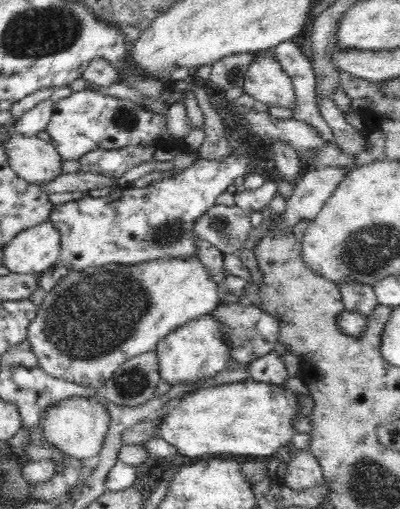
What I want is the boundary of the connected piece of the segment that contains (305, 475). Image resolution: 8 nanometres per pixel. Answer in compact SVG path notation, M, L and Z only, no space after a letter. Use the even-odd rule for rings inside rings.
M300 451L287 456L287 460L287 472L283 476L283 483L291 490L308 490L324 480L322 466L312 453Z

